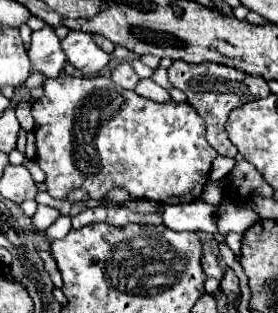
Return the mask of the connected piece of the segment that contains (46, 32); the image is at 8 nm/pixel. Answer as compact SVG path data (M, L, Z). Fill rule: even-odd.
M50 26L32 32L28 56L32 60L32 68L36 72L42 72L46 78L56 78L66 62L60 40L54 34L54 28Z

